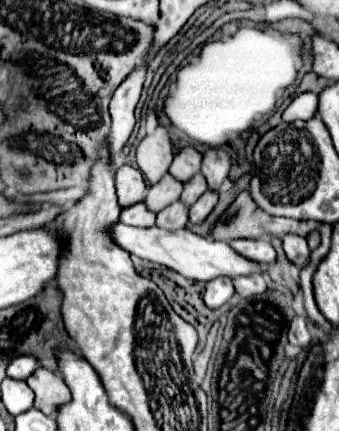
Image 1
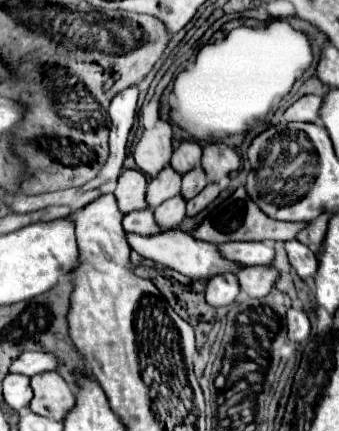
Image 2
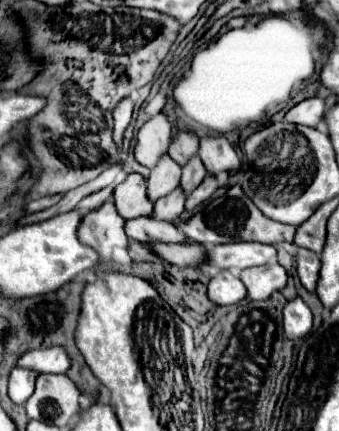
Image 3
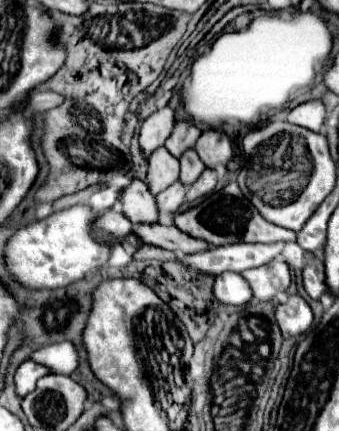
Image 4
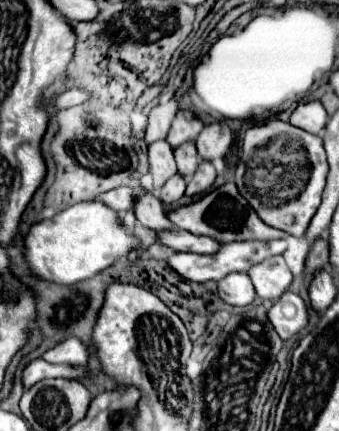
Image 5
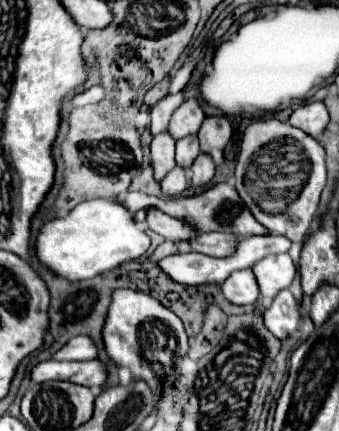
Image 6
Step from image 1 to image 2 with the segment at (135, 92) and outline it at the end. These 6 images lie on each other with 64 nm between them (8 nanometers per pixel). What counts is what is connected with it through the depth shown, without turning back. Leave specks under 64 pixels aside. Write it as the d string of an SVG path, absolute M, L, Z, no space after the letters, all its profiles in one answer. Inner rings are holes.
M126 88L124 92L120 92L112 104L110 104L110 118L112 118L112 128L110 128L110 160L104 168L104 174L108 176L96 176L94 180L90 180L86 186L82 186L80 190L92 190L92 188L102 188L100 182L106 180L110 186L110 182L120 174L122 170L122 160L126 158L126 140L128 140L128 132L134 124L134 116L136 116L136 100L138 100L138 88Z

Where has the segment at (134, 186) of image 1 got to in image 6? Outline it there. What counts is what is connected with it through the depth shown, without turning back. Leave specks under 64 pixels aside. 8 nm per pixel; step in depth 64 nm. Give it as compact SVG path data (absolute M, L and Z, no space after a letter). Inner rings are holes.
M148 210L148 226L174 244L188 242L192 236L196 236L192 224L184 224L184 220L176 220L160 210Z

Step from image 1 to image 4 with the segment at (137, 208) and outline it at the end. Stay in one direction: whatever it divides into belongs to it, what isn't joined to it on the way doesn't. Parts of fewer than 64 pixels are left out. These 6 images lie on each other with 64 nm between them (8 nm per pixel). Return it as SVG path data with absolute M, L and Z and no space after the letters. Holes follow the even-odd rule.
M136 224L132 232L142 238L146 244L154 244L172 252L202 252L208 250L210 244L206 240L196 240L188 236L186 232L180 232L176 226L166 226L166 224Z

